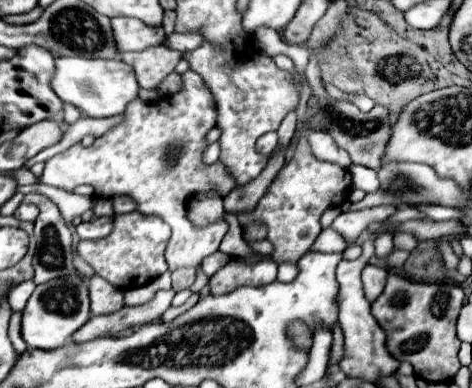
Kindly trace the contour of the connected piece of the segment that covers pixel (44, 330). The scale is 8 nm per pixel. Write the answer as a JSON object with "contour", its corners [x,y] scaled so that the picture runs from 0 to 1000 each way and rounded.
{"contour":[[[172,709],[112,719],[78,735],[44,817],[44,869],[61,899],[121,899],[150,879],[155,858],[189,822],[189,755]]]}

